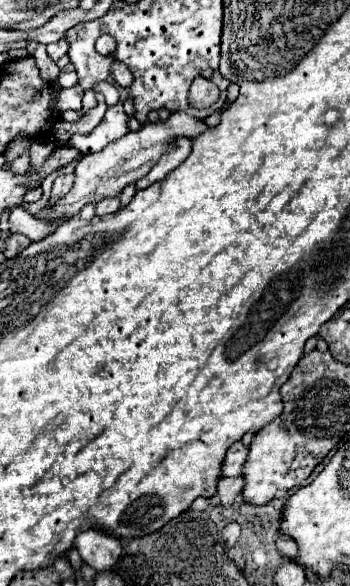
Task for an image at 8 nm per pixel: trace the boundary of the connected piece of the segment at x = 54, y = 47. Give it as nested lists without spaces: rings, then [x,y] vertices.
[[[62,38],[62,40],[54,42],[54,44],[48,44],[48,54],[52,56],[52,60],[62,58],[66,52],[68,52],[68,40],[66,38]]]

